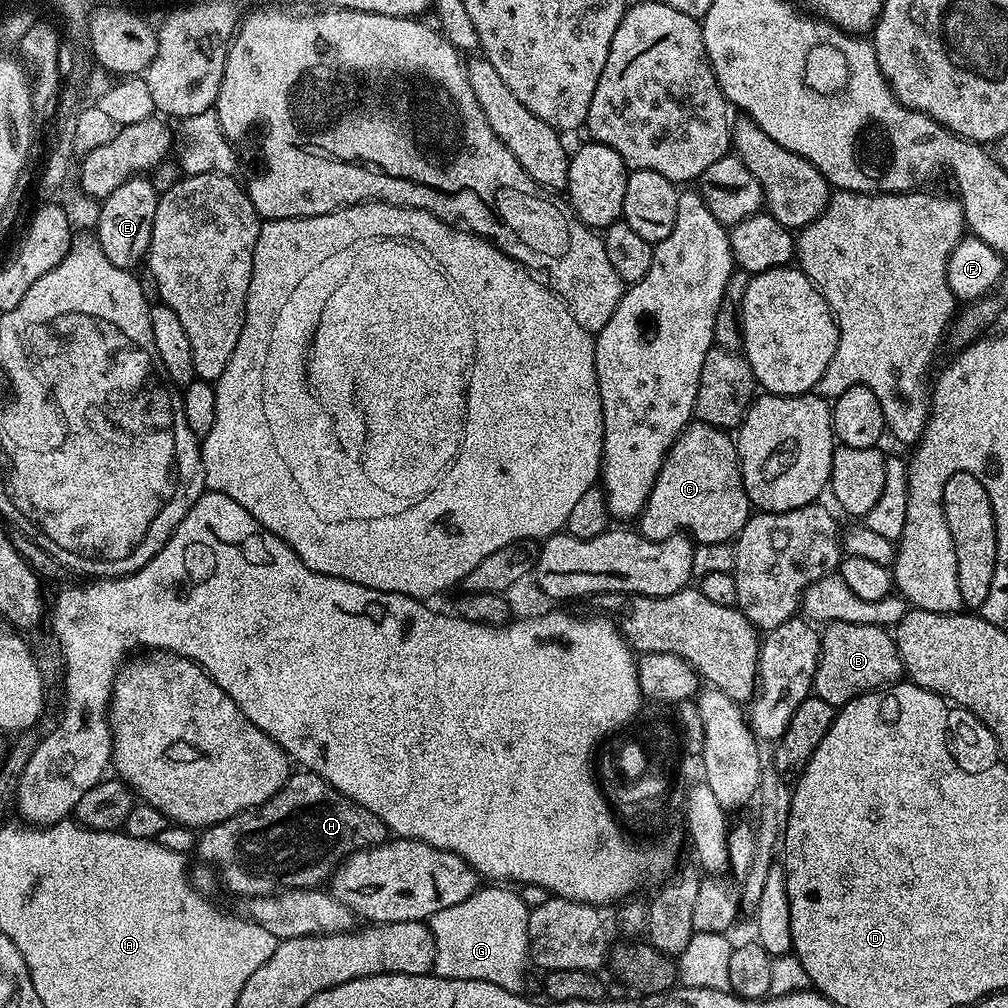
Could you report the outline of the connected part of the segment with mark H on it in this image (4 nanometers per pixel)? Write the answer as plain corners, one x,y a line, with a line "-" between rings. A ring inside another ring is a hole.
307,770
297,771
289,775
284,787
280,788
275,795
271,796
266,803
261,804
257,808
250,811
240,812
234,818
226,819
221,823
216,823
205,829
197,839
196,854
206,862
212,864
219,872
223,884
233,892
236,896
245,896
251,898
254,896
270,896
274,893
287,890
289,888
320,888
321,885
331,877
332,873
348,859
354,852
359,849
356,844
362,845
364,849
364,840
368,840
368,820
364,820
364,816
368,816
370,810
366,810
366,806
358,806
358,802
354,802
350,798
341,795
336,788
330,786
320,775

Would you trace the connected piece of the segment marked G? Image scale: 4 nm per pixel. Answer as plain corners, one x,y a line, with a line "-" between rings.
481,886
466,902
458,902
458,906
446,906
446,910
438,910
430,917
430,927
434,938
434,966
432,972
442,978
451,980
481,980
494,986
502,986
502,990
523,993
524,971
530,968
528,951
528,913
530,909
522,902
519,891
508,886

